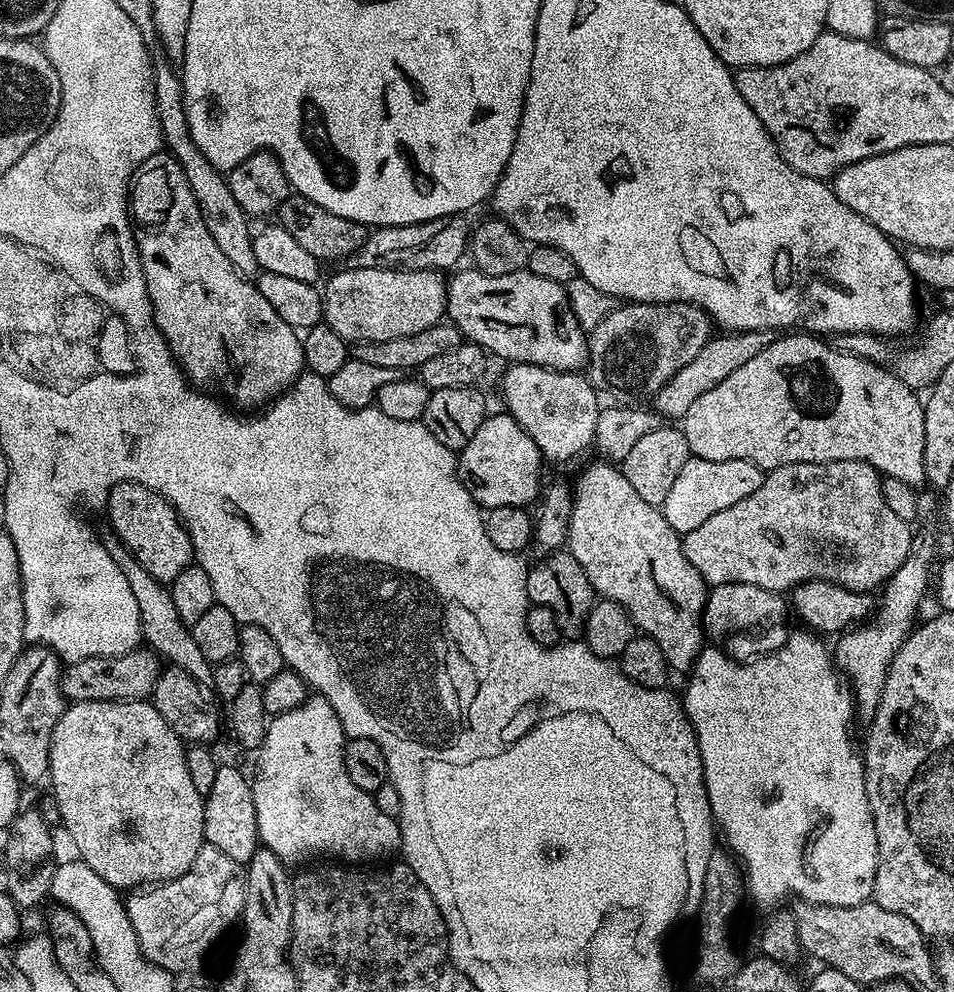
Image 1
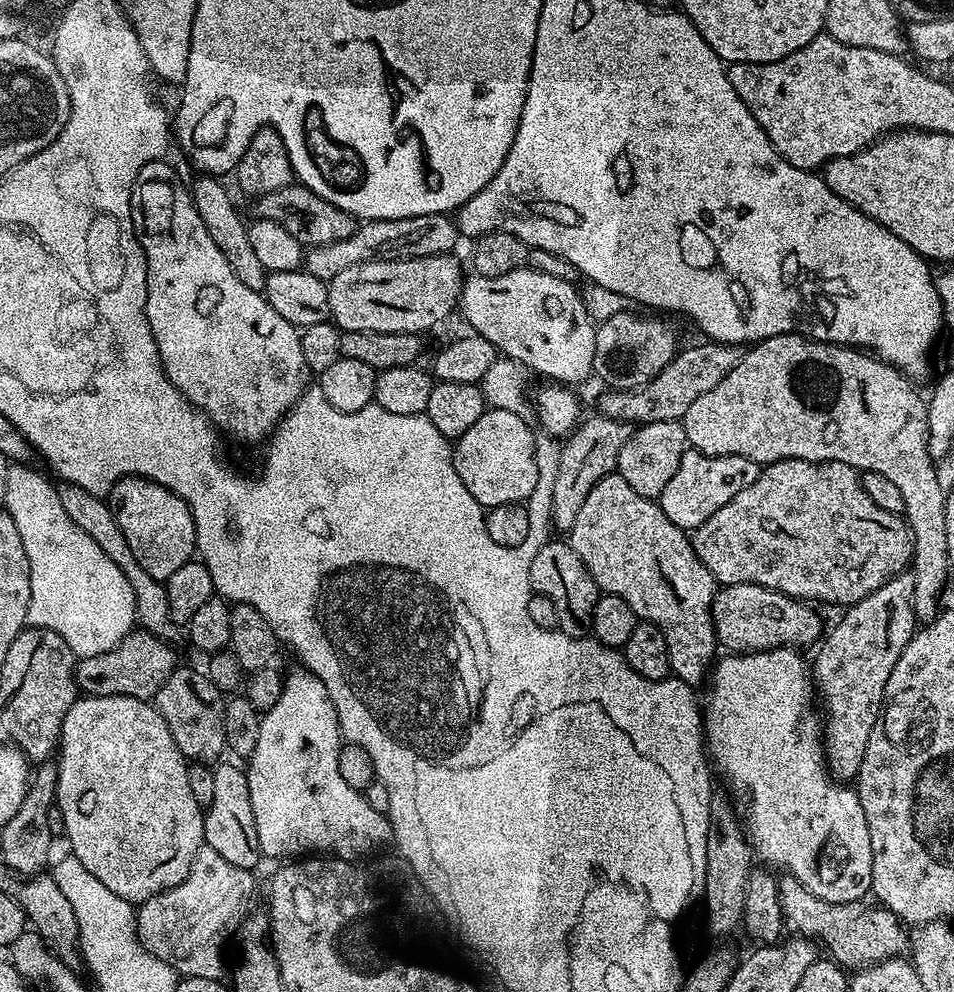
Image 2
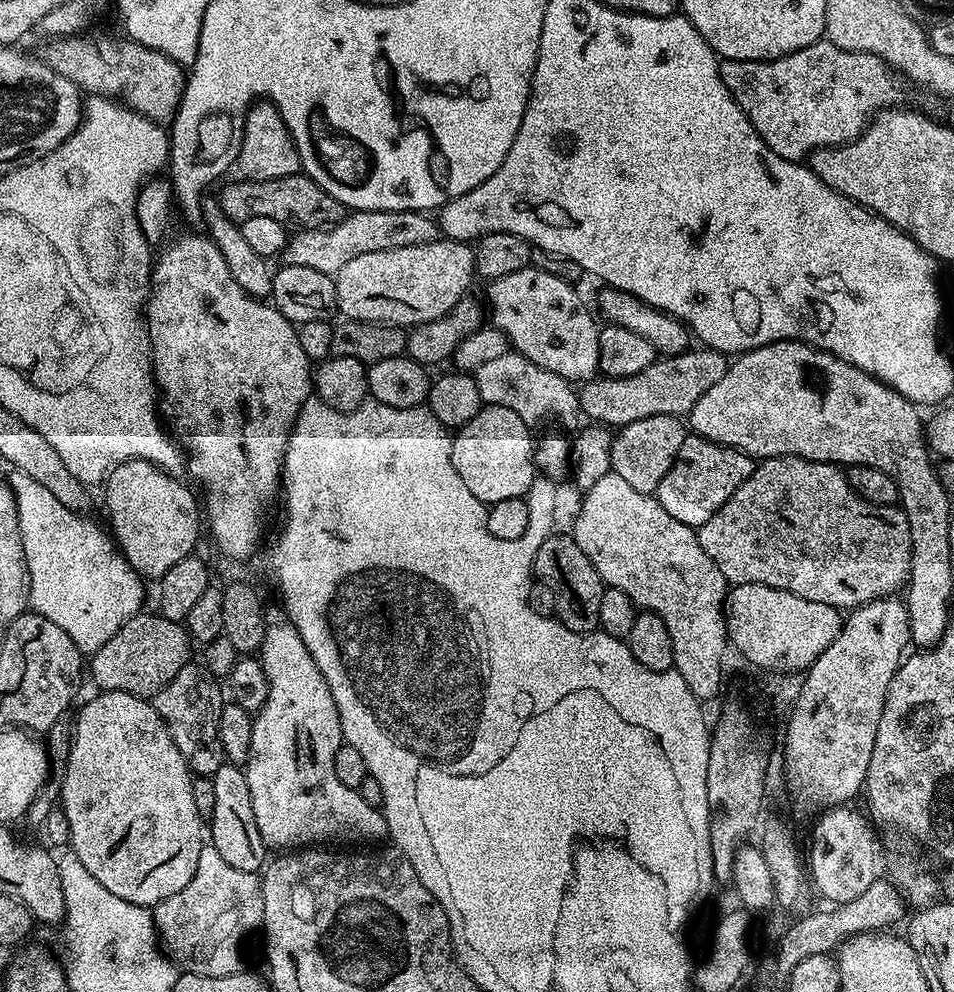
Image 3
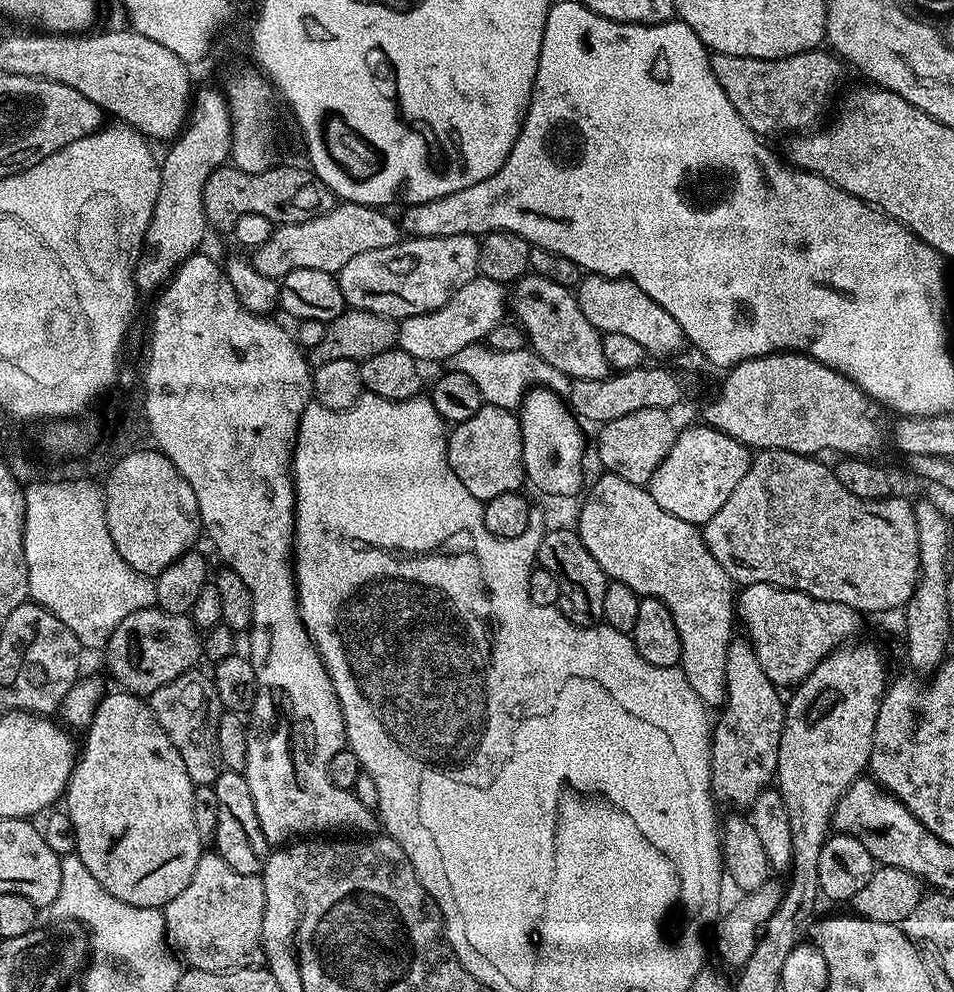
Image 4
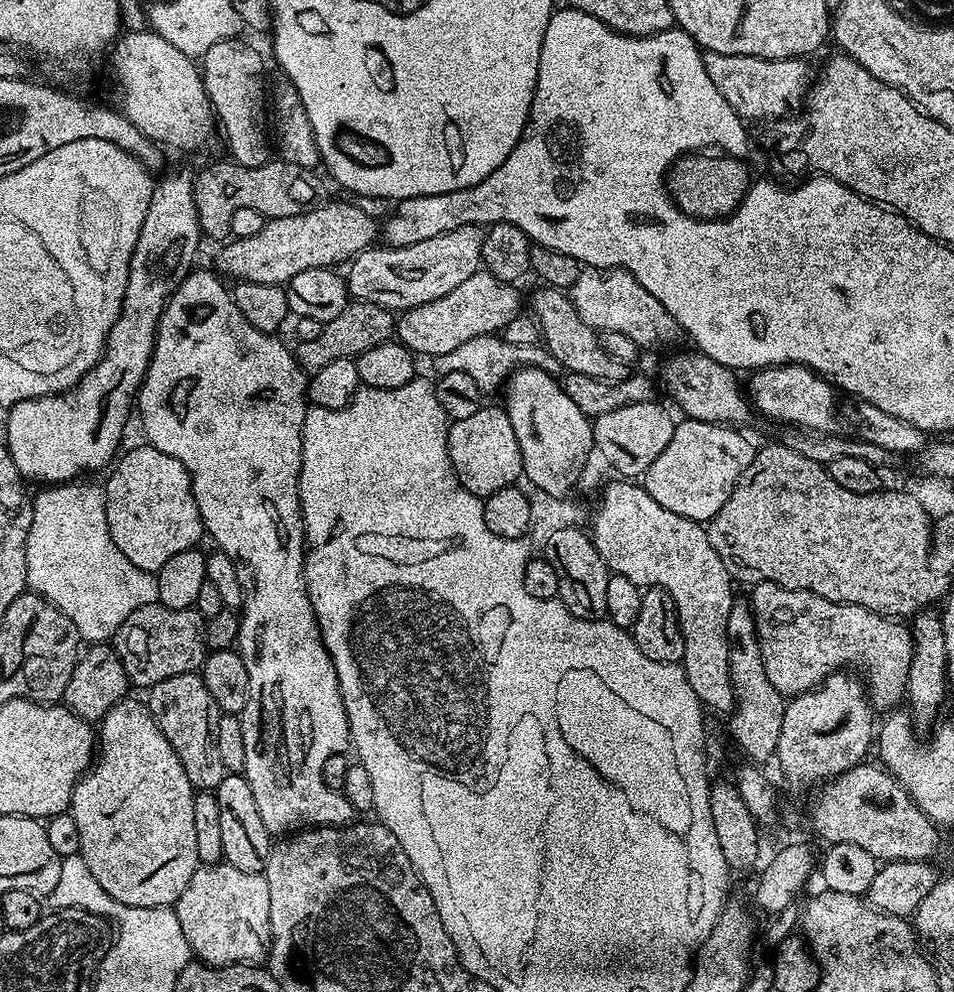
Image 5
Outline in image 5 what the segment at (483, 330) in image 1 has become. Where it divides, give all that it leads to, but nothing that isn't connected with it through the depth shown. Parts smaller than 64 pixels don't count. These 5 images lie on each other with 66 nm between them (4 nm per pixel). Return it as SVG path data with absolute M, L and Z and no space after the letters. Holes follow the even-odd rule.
M547 286L537 289L532 296L530 312L540 324L543 346L557 359L561 369L608 381L624 380L630 375L629 365L618 362L618 358L609 354L598 332L578 316L567 291Z

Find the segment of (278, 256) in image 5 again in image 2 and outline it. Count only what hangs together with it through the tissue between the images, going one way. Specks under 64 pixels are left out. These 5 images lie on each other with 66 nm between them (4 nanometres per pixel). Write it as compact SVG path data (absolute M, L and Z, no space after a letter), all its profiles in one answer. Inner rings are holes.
M442 212L418 214L414 218L366 220L354 230L354 234L350 234L350 238L317 248L309 247L306 252L306 268L318 279L330 282L335 276L342 274L342 270L350 270L350 266L358 266L362 262L446 256L453 251L456 240L460 239L460 229L456 227L455 219Z

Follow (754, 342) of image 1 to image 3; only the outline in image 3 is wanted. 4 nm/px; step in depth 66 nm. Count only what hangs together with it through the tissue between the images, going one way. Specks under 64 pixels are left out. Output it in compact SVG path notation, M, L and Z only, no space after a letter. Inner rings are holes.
M703 346L693 347L691 350L678 353L676 356L664 356L658 358L650 366L642 370L642 374L631 375L630 378L614 379L612 377L598 376L585 381L577 391L581 413L592 422L610 427L621 428L629 425L630 422L641 418L656 417L658 414L667 416L687 417L694 402L710 390L710 386L716 385L722 374L726 374L730 360L723 352L716 352L713 348Z

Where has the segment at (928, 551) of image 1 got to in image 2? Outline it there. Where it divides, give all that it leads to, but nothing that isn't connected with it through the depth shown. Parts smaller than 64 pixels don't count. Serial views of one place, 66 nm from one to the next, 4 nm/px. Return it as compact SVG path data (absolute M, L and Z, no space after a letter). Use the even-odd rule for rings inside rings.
M911 571L898 573L845 612L848 613L829 632L827 629L826 635L819 641L820 653L816 656L816 664L814 660L814 688L818 693L819 703L820 700L824 703L822 739L829 769L835 779L852 782L860 773L862 758L866 755L866 745L870 743L870 734L880 717L886 682L890 682L890 673L894 671L894 665L898 662L902 650L906 650L910 638L918 631L914 610L914 577Z

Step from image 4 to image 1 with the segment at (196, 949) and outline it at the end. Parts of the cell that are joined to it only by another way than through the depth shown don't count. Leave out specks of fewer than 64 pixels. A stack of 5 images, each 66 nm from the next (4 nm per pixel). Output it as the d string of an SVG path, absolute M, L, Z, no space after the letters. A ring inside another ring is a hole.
M206 842L186 874L129 895L132 897L127 897L126 907L130 926L134 926L145 958L173 974L194 971L200 959L215 946L216 939L241 919L244 873L245 869L234 858L226 858L222 850Z

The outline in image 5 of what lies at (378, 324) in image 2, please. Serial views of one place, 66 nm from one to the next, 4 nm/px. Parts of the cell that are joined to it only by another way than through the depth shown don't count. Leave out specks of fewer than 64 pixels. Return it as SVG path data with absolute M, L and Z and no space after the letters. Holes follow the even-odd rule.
M479 224L474 226L458 226L458 230L450 230L446 234L438 234L438 238L426 238L426 242L416 242L414 246L393 248L391 246L373 246L352 257L347 265L346 279L348 294L352 300L374 302L383 308L407 310L422 306L426 302L448 295L456 286L462 285L472 274L482 268L482 242L485 229Z

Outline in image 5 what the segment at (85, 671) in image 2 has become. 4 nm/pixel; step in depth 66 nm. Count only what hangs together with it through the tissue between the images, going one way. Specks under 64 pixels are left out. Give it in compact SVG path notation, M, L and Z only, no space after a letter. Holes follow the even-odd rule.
M141 603L140 608L120 624L114 637L114 651L126 670L129 685L136 687L137 684L141 690L153 688L166 678L174 678L174 674L196 672L206 659L205 617L195 607L170 610L170 606L151 603Z

